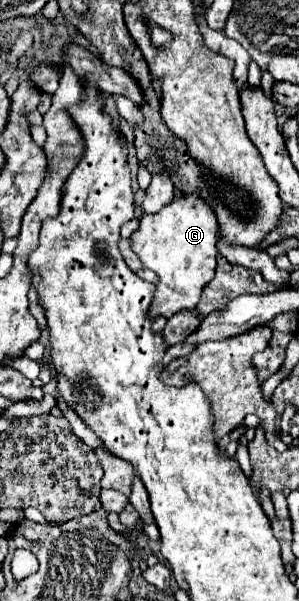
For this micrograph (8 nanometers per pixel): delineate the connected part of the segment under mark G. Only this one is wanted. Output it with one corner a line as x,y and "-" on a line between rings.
176,195
156,215
144,215
140,229
130,237
132,251
140,263
158,275
156,293
148,317
172,317
178,311
194,309
202,287
214,277
218,221
214,211
198,195

